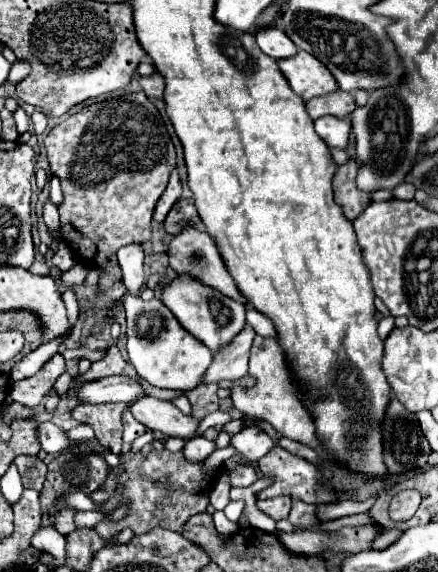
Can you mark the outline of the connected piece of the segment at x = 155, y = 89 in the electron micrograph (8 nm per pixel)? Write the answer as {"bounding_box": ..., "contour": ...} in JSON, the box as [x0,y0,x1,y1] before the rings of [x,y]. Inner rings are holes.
{"bounding_box":[140,74,164,98],"contour":[[[152,74],[152,76],[140,76],[140,86],[146,92],[148,98],[162,98],[164,94],[164,78],[160,74]]]}

